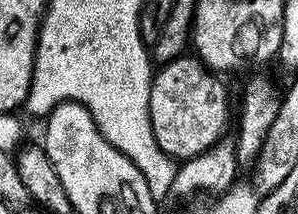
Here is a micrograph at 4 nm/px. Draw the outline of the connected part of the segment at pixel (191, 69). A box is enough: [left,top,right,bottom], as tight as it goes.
[149,55,228,159]

